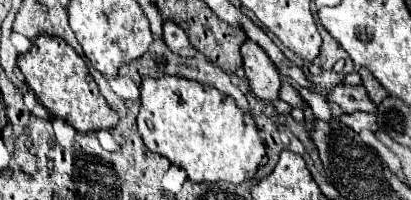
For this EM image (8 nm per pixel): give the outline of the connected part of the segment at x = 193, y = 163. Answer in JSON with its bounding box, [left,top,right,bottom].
[138,76,268,182]

